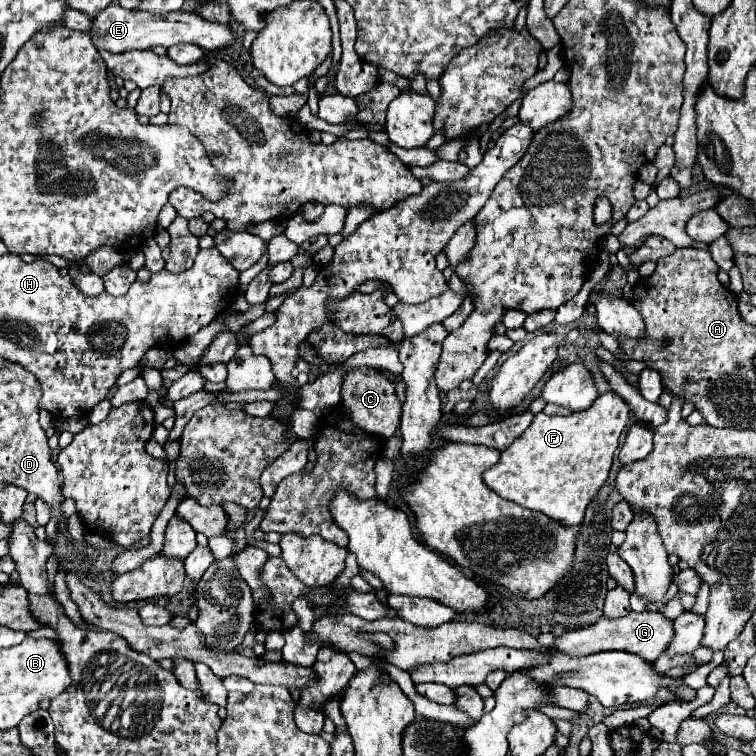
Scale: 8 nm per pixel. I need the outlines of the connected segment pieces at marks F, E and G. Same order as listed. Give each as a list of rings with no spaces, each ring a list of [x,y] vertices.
[[[613,392],[601,394],[589,410],[573,412],[571,416],[547,416],[539,412],[531,426],[501,452],[499,462],[483,472],[483,482],[505,500],[513,500],[523,508],[537,510],[563,526],[577,526],[583,522],[587,502],[591,502],[599,486],[603,486],[607,480],[613,454],[619,446],[619,436],[627,424],[629,408],[625,400]]]
[[[119,4],[107,6],[95,20],[91,28],[93,44],[99,50],[107,50],[113,54],[123,54],[129,50],[143,50],[151,46],[173,46],[179,42],[191,42],[201,46],[207,52],[215,52],[219,48],[227,48],[235,44],[237,34],[231,30],[231,26],[223,26],[217,22],[207,22],[201,16],[193,12],[171,12],[165,16],[159,14],[135,14],[135,10],[125,10]]]
[[[629,612],[623,618],[615,620],[599,618],[599,622],[587,628],[569,630],[555,640],[555,648],[567,656],[587,656],[605,650],[621,650],[637,654],[647,662],[655,662],[655,658],[659,658],[667,650],[669,640],[671,640],[671,620],[665,620],[659,612]]]

